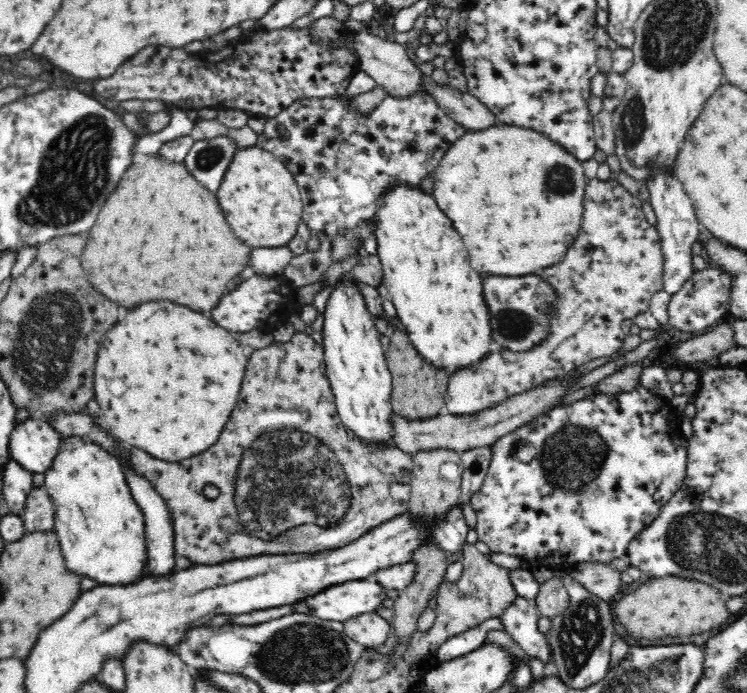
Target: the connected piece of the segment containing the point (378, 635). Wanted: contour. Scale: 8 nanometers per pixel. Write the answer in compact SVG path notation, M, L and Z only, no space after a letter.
M364 613L342 622L344 633L363 647L383 645L390 634L391 624L378 613Z

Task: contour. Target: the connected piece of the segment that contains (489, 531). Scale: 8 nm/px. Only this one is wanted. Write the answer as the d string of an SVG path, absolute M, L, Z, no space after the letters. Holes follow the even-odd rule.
M640 384L632 392L622 392L619 394L596 393L589 395L582 400L576 400L570 405L559 405L550 409L547 413L540 415L532 423L518 428L515 432L510 432L507 436L500 438L493 445L492 460L486 473L482 488L471 497L472 508L477 514L478 541L485 542L491 552L500 554L510 554L522 558L525 561L544 560L547 564L574 564L574 562L603 562L609 563L614 558L625 558L628 543L632 538L648 526L656 514L660 511L662 504L670 500L670 496L682 486L687 468L687 444L688 439L676 428L677 414L670 407L671 402L657 398L652 392L643 388ZM530 442L534 446L534 456L528 462L522 462L518 458L518 450L522 450L524 444Z

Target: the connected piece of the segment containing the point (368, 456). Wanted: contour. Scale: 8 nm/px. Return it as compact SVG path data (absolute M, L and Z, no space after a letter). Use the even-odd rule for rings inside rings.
M294 332L292 338L288 342L273 342L266 348L256 349L252 351L252 356L249 356L247 368L244 374L244 382L240 388L240 398L236 408L230 414L230 422L224 426L224 432L218 436L216 444L210 446L208 450L195 453L184 460L176 462L157 459L155 456L149 455L146 451L140 450L130 446L124 446L118 439L115 440L113 436L109 436L105 430L99 430L97 424L90 419L90 415L80 414L78 412L54 412L48 414L47 419L62 437L78 436L82 439L88 439L94 443L100 444L111 455L116 454L116 448L119 452L127 454L131 466L135 468L136 472L141 472L141 475L148 479L156 492L164 498L170 517L173 522L174 540L175 540L175 556L185 556L193 565L213 565L228 562L229 560L236 560L241 558L248 558L250 556L258 555L286 555L286 554L314 554L319 553L320 550L327 551L337 548L342 548L345 544L360 538L364 533L371 531L372 528L378 526L394 518L404 514L408 511L411 498L411 480L413 471L413 458L411 454L400 450L394 444L373 444L373 442L364 442L358 439L356 433L348 429L339 417L335 396L333 395L332 386L326 375L324 351L322 345L314 342L310 335L305 333ZM206 484L214 484L220 489L220 496L216 500L208 500L204 496L204 486Z

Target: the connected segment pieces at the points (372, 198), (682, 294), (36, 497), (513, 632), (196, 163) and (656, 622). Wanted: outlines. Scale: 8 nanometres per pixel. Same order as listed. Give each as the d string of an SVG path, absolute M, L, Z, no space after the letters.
M342 92L323 99L297 100L278 116L266 118L264 130L257 136L257 146L271 152L292 173L303 198L303 222L312 232L322 231L329 236L336 261L354 254L356 242L375 230L380 194L396 182L419 186L424 176L433 174L444 152L468 130L448 117L430 95L403 99L388 95L367 115L352 111L350 100Z
M707 265L701 271L694 271L692 276L682 284L682 288L671 295L667 308L668 322L665 326L668 325L679 331L684 337L706 331L728 314L730 300L728 290L730 290L730 279L722 269Z
M44 485L34 487L28 494L24 509L19 517L24 521L27 533L53 530L55 509Z
M516 596L508 608L498 616L502 630L526 652L528 658L538 658L543 663L550 662L550 647L547 638L538 629L540 618L533 601Z
M220 134L194 141L184 163L202 186L206 186L210 192L216 192L237 150L232 138Z
M678 576L662 577L662 580L647 578L638 590L624 595L616 606L615 616L626 628L632 638L664 638L664 636L692 636L700 632L714 630L722 626L730 618L726 602L722 600L720 590L710 584L702 584L696 580L684 580Z

